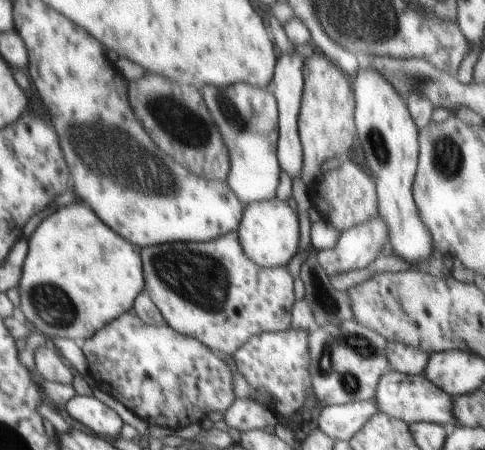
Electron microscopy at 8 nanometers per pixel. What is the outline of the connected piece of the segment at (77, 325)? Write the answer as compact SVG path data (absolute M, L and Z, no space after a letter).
M77 202L77 204L71 204L71 206L65 206L65 208L57 210L57 212L55 212L53 216L49 216L49 218L39 226L39 230L33 234L33 238L31 238L31 252L28 254L26 265L24 266L22 283L19 288L19 292L21 293L20 309L26 316L28 322L37 328L37 332L42 331L45 335L49 335L52 338L72 338L84 343L90 338L97 336L97 333L101 333L103 328L110 325L113 321L117 321L118 318L121 318L126 312L135 310L138 298L141 297L143 291L145 291L145 273L146 263L141 260L141 254L135 250L135 246L126 238L123 238L123 235L120 235L118 231L109 228L97 213L93 214L93 208L88 204Z

